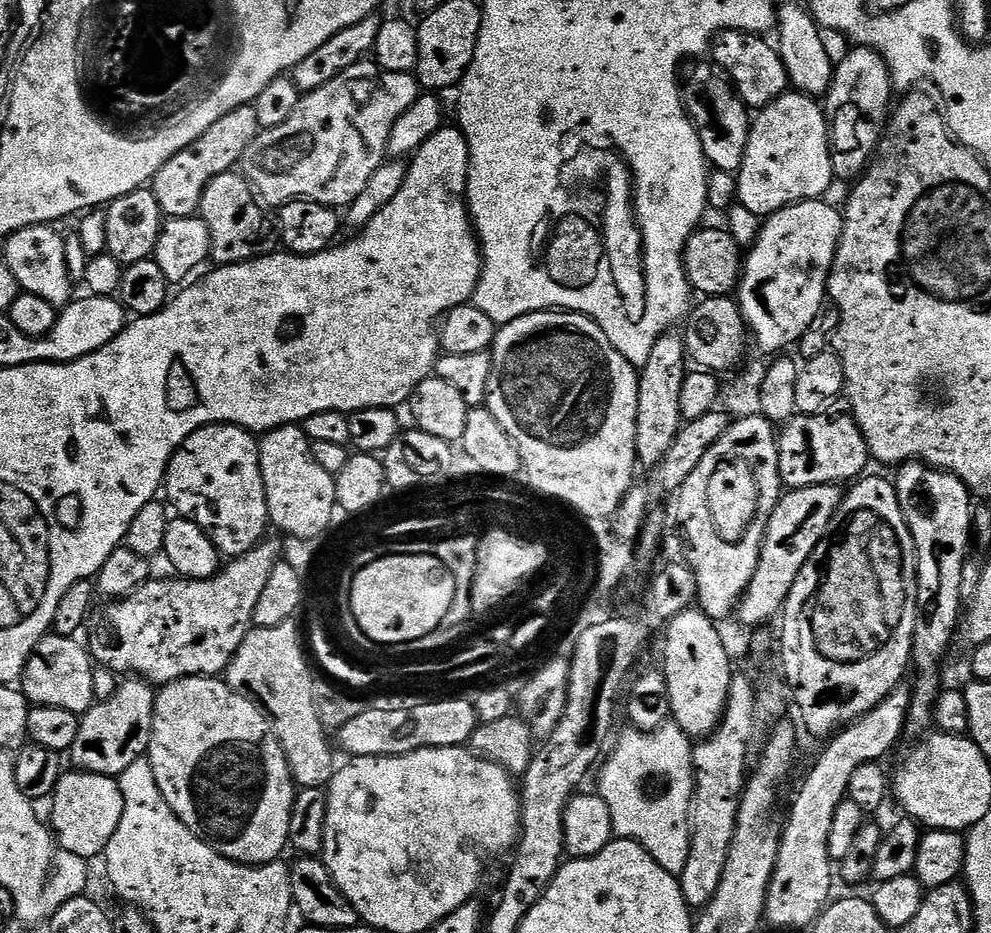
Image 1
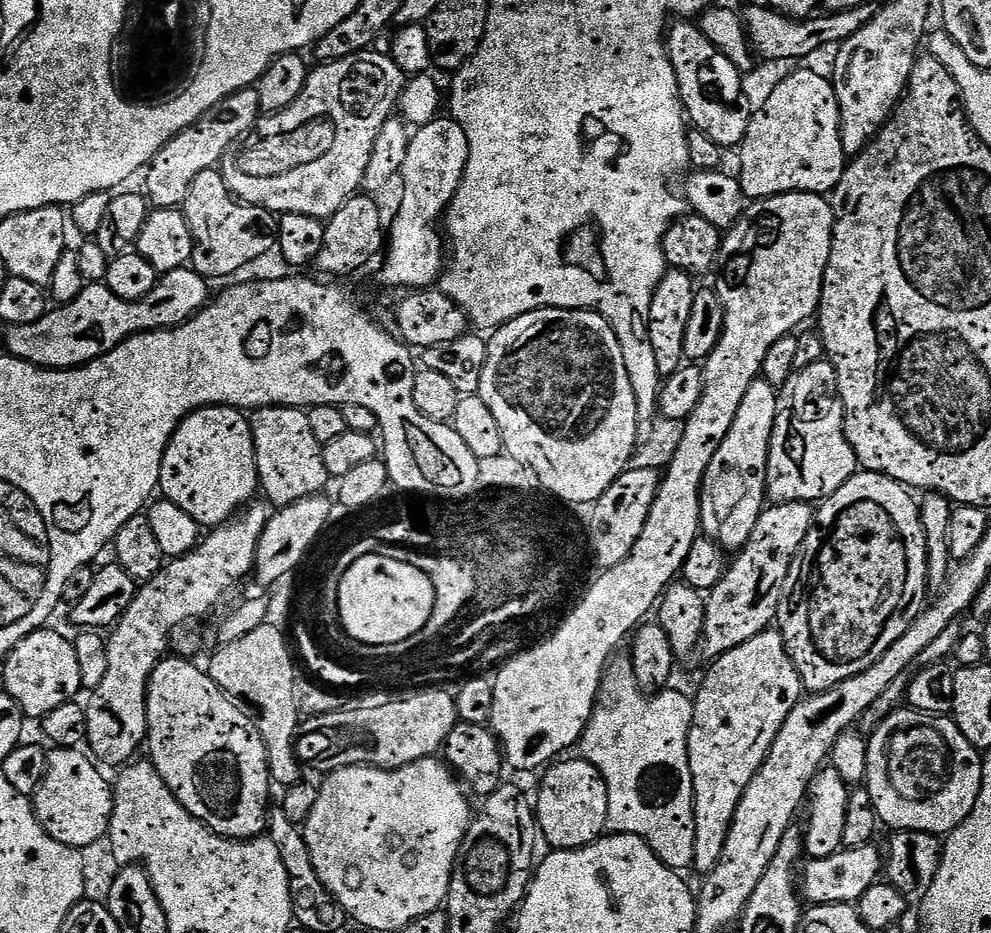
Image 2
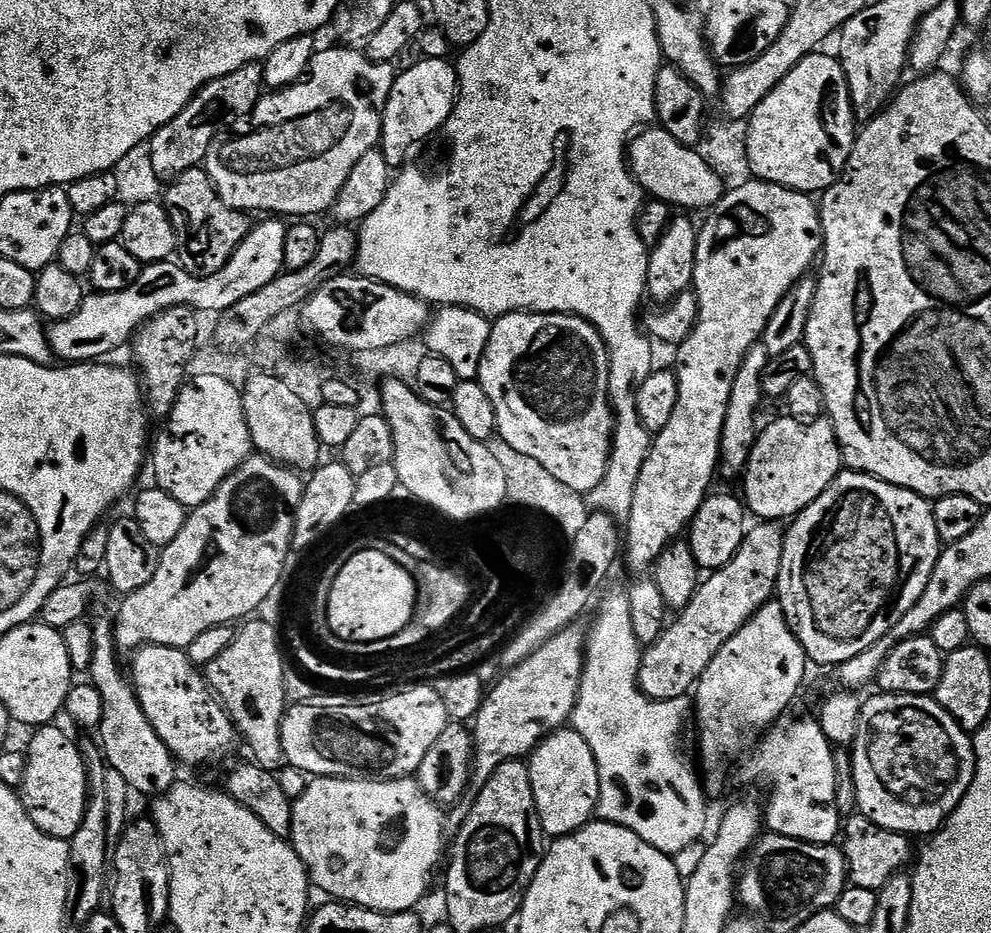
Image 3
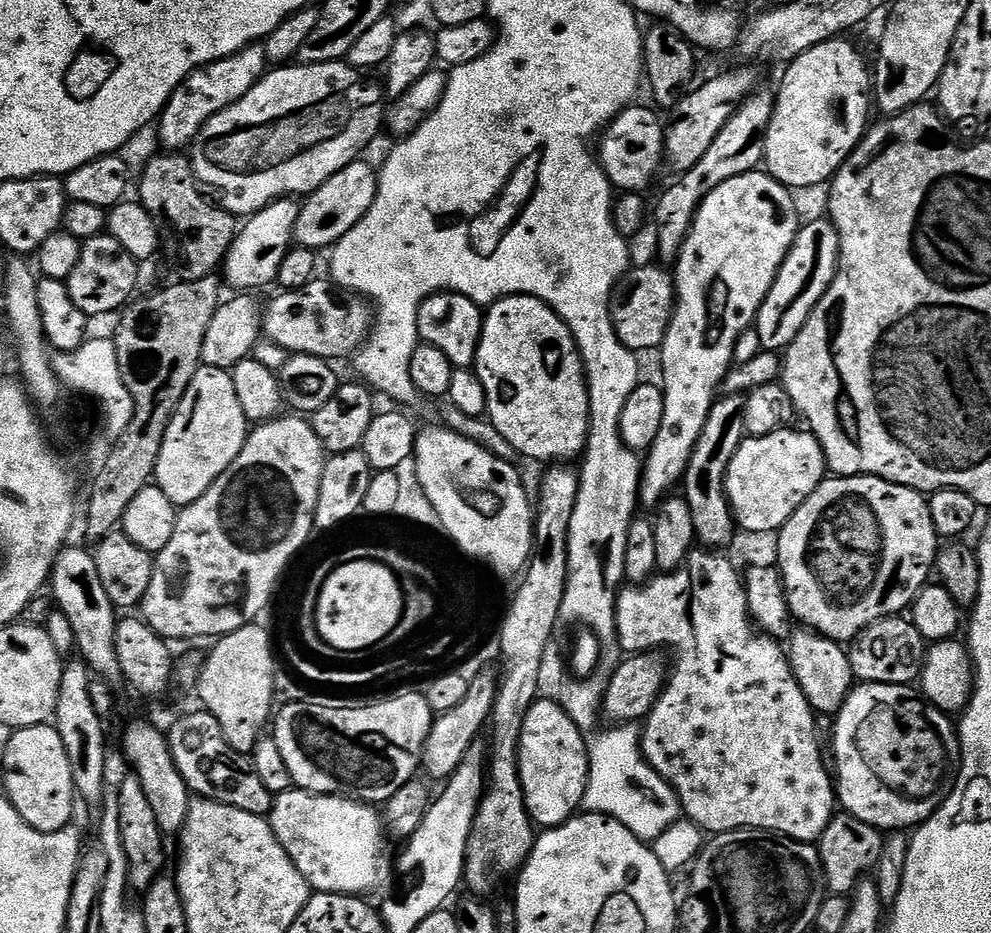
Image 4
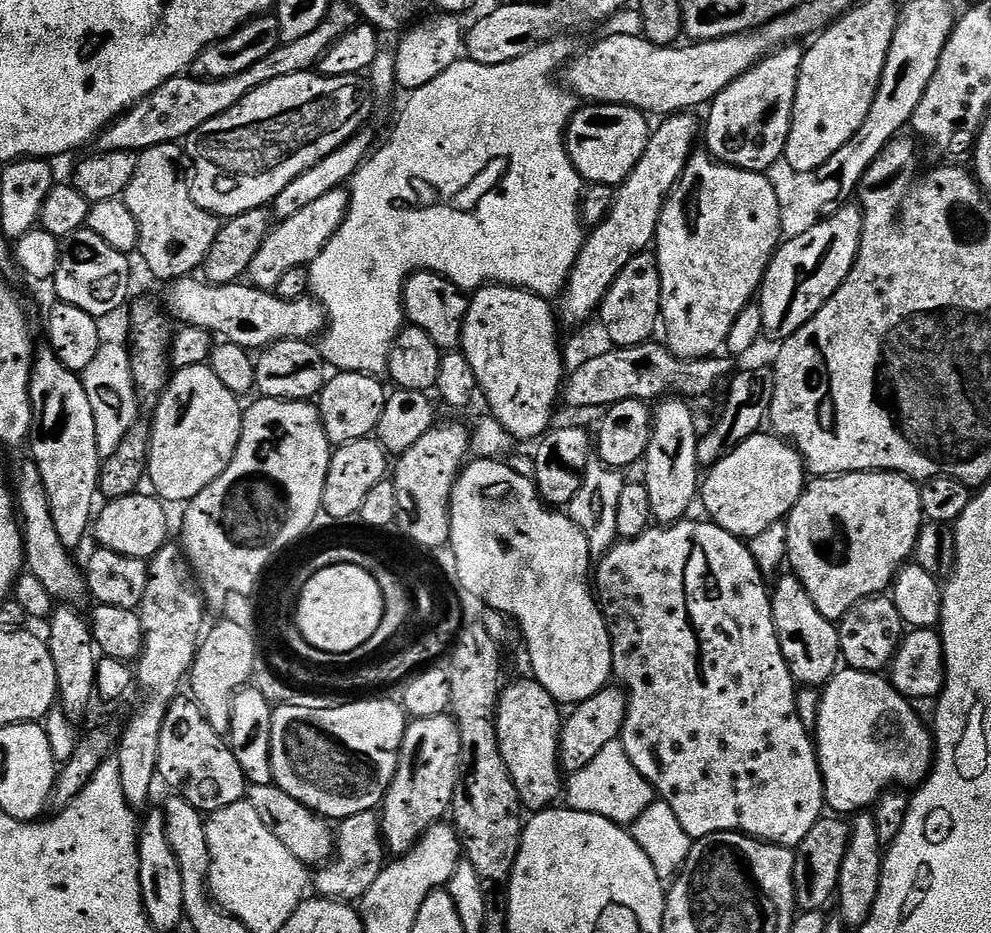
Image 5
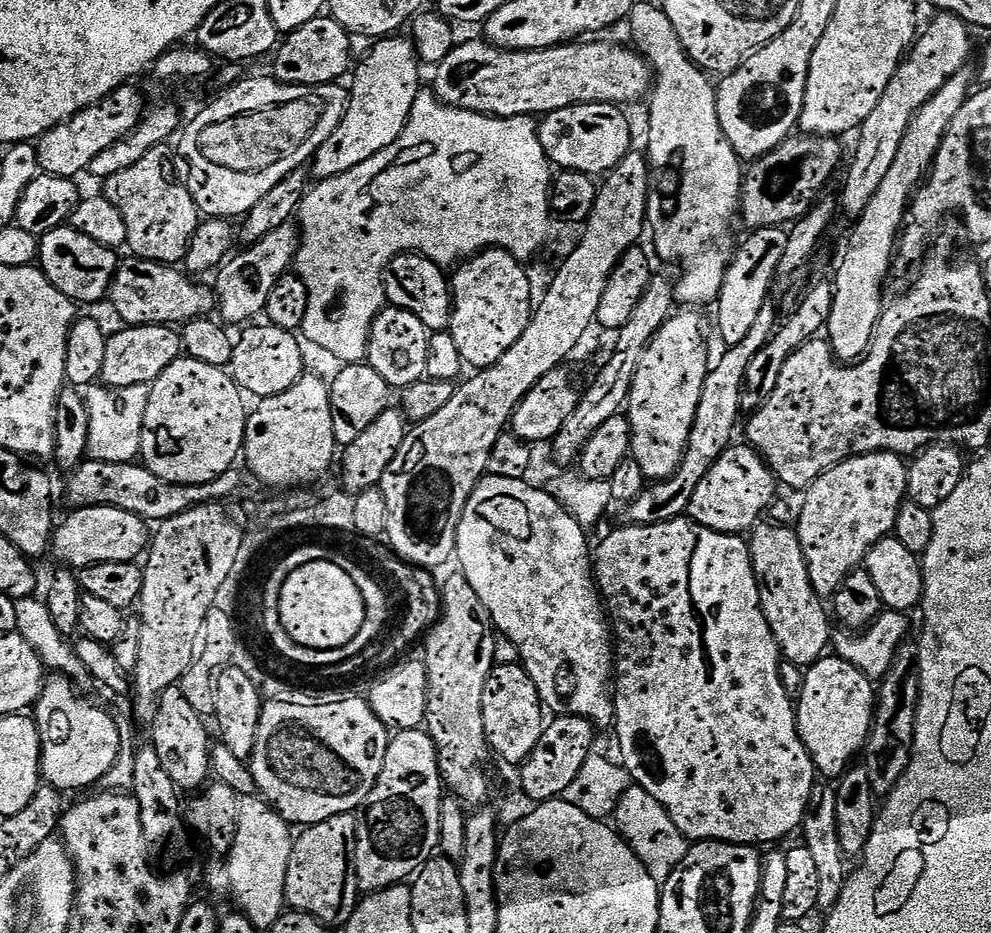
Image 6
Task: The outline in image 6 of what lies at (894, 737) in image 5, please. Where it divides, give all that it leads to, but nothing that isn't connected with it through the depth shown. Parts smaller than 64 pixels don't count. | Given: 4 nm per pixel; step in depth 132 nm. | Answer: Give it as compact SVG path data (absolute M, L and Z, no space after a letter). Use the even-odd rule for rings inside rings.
M835 654L825 655L804 673L804 690L798 697L796 725L800 727L800 737L807 746L816 771L821 777L840 778L847 772L856 755L865 751L876 719L878 692L868 673L858 670L850 662Z

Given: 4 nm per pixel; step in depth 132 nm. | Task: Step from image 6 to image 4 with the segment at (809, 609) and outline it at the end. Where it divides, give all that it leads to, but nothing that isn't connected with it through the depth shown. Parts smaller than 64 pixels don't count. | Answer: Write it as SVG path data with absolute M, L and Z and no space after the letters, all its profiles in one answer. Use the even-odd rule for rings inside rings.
M800 626L797 629L797 632L796 629L789 631L786 637L786 655L792 667L792 676L798 682L802 694L806 694L813 712L839 713L854 687L847 651L837 641L820 636L810 628Z

